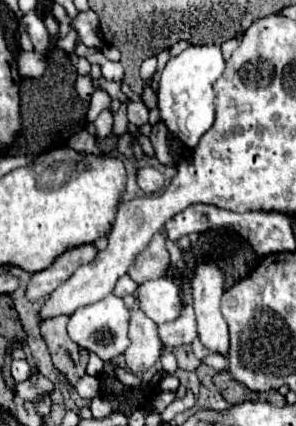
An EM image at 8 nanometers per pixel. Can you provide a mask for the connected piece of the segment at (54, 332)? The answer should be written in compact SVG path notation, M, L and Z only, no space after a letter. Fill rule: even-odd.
M58 315L44 319L40 329L42 337L48 343L48 349L52 353L54 367L68 377L68 381L74 385L84 373L86 373L86 363L88 363L88 351L78 347L66 333L70 315Z

